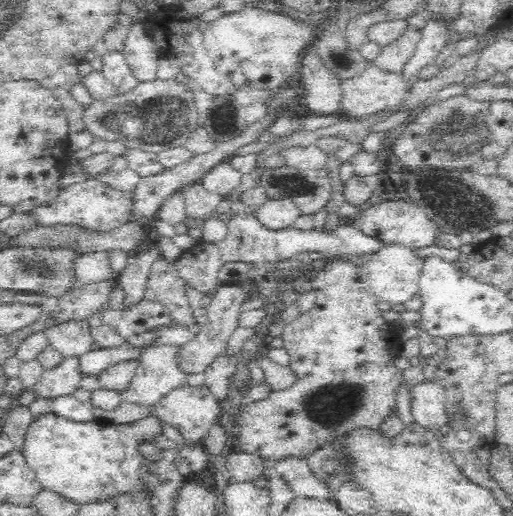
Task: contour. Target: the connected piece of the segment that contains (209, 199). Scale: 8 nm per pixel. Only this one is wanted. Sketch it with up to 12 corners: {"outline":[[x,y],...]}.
{"outline":[[201,182],[183,187],[190,225],[217,211],[221,196]]}

